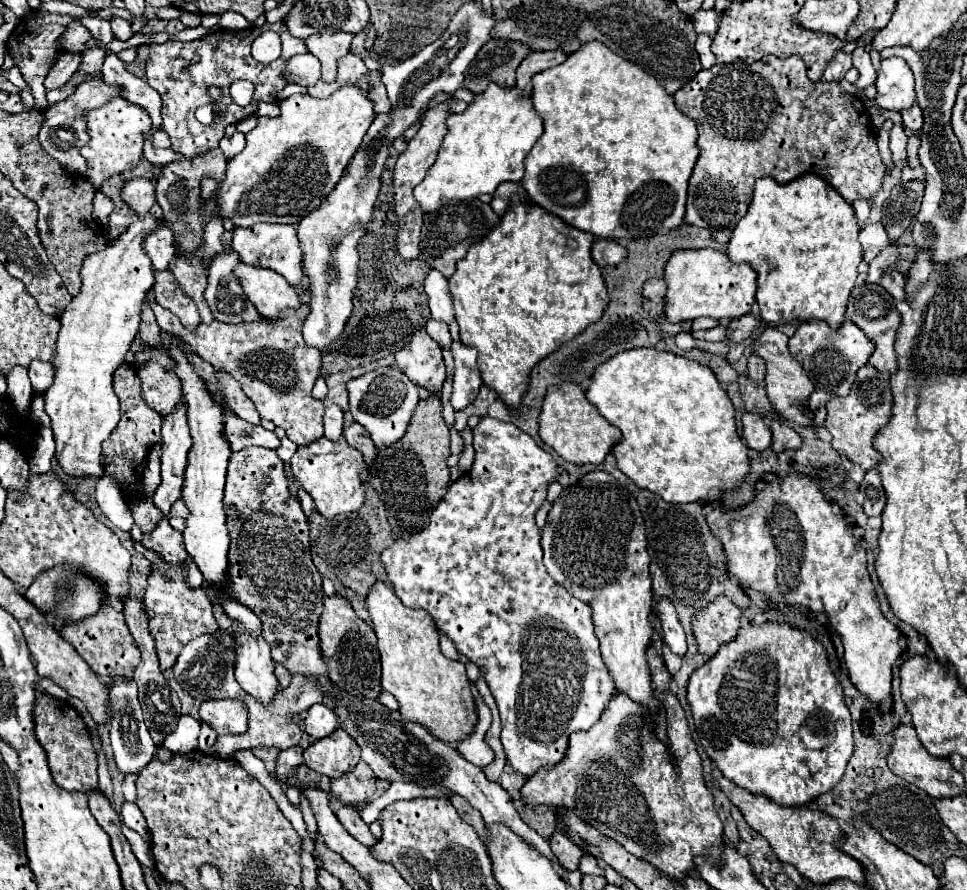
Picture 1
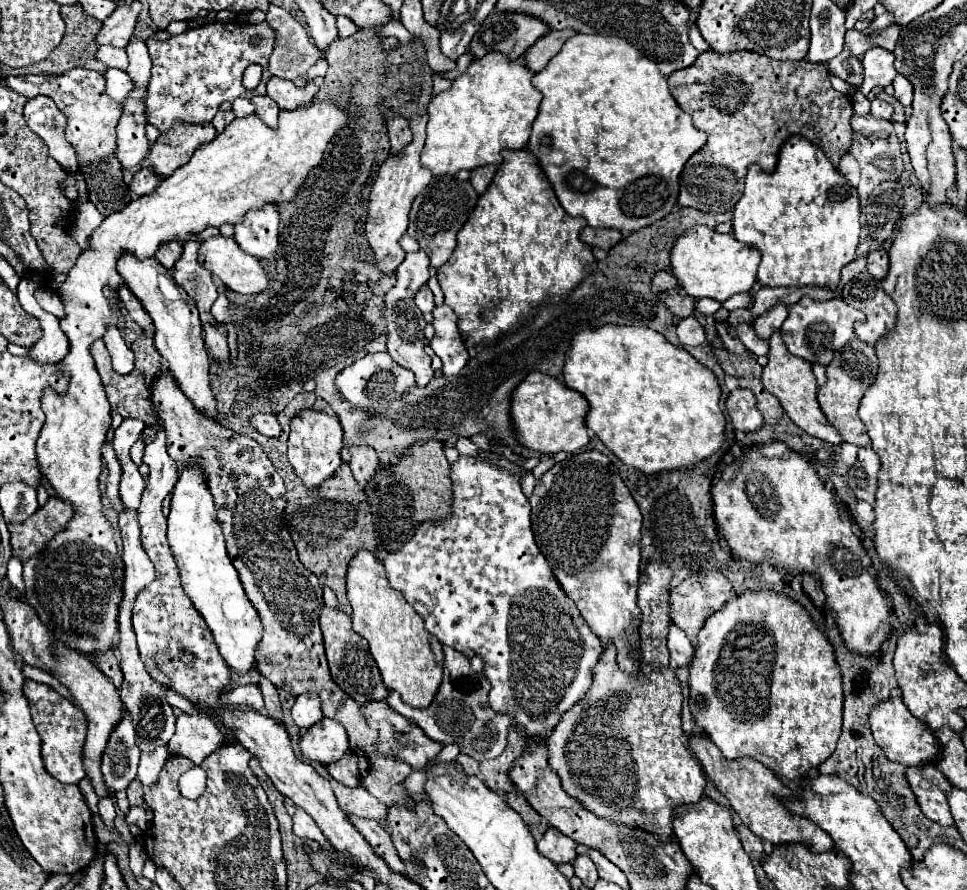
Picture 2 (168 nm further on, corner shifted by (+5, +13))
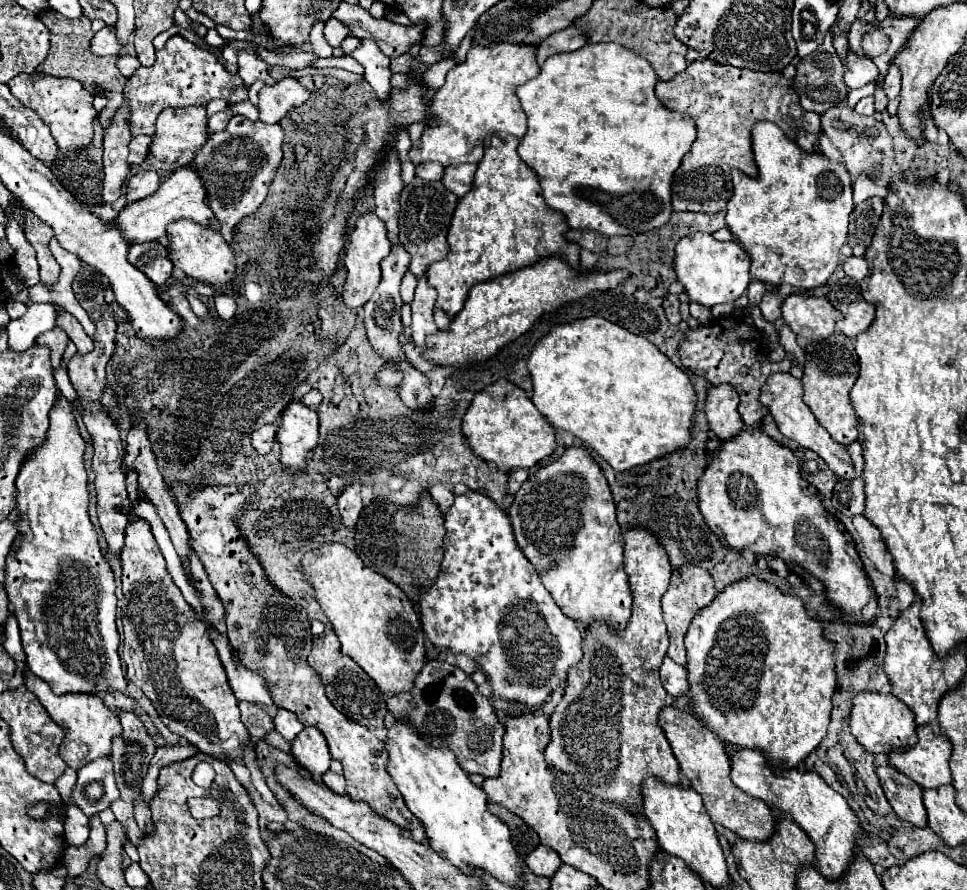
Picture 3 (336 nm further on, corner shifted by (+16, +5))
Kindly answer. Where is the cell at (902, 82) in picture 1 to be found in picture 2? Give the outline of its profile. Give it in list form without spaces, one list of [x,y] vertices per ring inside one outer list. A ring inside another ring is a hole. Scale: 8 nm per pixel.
[[[871,48],[865,52],[863,56],[863,68],[865,68],[865,78],[861,84],[861,92],[869,94],[875,88],[883,88],[889,86],[897,74],[895,66],[895,56],[893,52],[881,50],[881,48]]]

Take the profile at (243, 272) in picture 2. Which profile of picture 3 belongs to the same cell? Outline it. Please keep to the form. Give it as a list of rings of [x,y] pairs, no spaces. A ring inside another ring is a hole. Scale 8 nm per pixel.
[[[178,220],[178,222],[168,226],[168,240],[170,240],[170,246],[172,246],[172,252],[170,252],[168,258],[186,276],[190,276],[198,282],[206,282],[206,284],[210,284],[212,288],[218,288],[218,290],[224,290],[226,286],[230,286],[234,282],[234,276],[236,276],[234,252],[230,250],[230,246],[226,244],[226,240],[222,238],[220,232],[214,232],[212,228],[206,230],[196,222]]]

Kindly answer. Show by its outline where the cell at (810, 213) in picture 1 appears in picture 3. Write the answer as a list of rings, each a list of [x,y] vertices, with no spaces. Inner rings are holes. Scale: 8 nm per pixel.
[[[758,122],[752,128],[752,150],[758,164],[758,178],[732,170],[734,194],[728,202],[726,224],[752,260],[750,276],[770,286],[790,284],[810,290],[828,282],[840,264],[840,248],[848,238],[848,218],[852,212],[852,182],[844,162],[832,162],[824,154],[808,154],[798,148],[774,122]]]

